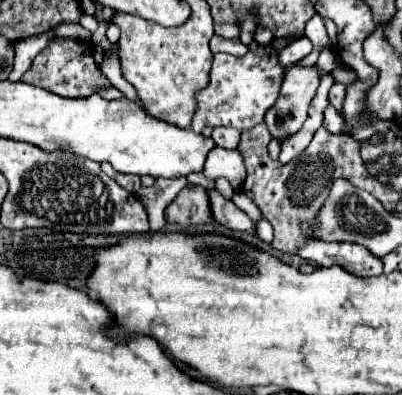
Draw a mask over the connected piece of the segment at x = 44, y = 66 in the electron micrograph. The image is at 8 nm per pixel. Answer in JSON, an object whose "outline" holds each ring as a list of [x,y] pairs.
{"outline":[[[53,37],[49,45],[35,57],[33,65],[23,73],[21,77],[23,83],[35,85],[41,89],[47,89],[55,95],[61,97],[91,97],[103,87],[111,87],[109,79],[101,73],[93,59],[93,43],[89,41],[77,41],[77,39],[63,39],[63,37]]]}

